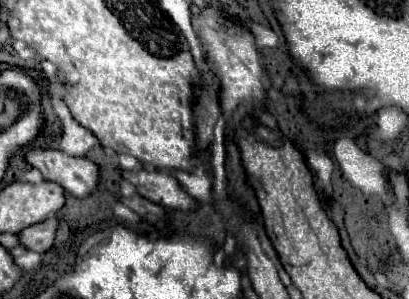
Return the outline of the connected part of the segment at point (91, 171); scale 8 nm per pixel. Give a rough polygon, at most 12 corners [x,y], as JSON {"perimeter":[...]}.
{"perimeter":[[29,150],[27,162],[75,198],[97,192],[101,168],[61,150]]}

